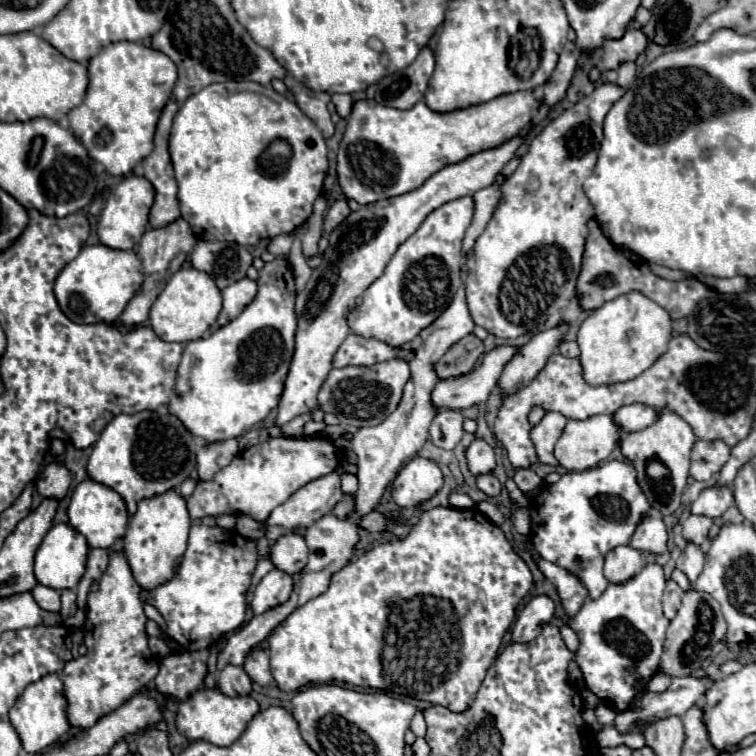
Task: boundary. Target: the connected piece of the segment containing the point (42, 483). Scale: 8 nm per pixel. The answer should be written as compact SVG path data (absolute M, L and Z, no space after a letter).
M51 462L37 476L37 492L43 498L61 500L67 494L69 482L71 482L71 476L69 476L67 466L61 462Z

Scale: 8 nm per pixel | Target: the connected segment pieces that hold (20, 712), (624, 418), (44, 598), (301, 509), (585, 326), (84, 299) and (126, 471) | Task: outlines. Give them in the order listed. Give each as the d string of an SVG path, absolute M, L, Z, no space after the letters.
M47 674L39 682L27 686L27 690L17 698L15 706L9 710L9 720L19 734L23 748L31 754L37 754L49 744L57 742L71 728L67 720L67 698L65 698L61 676Z
M629 404L619 408L613 414L613 422L623 430L623 432L635 432L635 430L643 430L647 426L651 426L651 422L655 422L657 418L657 410L645 404Z
M37 584L31 592L33 592L37 604L39 604L43 610L49 610L49 612L59 612L59 610L61 610L59 590L51 590L51 588L47 588L47 586Z
M331 472L299 488L287 502L277 506L269 514L267 524L279 524L285 528L307 528L311 526L311 522L329 514L341 498L343 492L339 486L339 472Z
M629 292L611 302L605 302L601 308L593 310L591 316L585 318L577 332L583 378L591 386L633 380L667 352L669 338L671 318L667 310L651 302L647 296L639 292Z
M95 244L83 246L79 256L61 270L55 282L55 298L63 314L75 324L111 324L119 318L141 284L141 260L133 250L111 250L103 244Z
M139 412L119 414L101 432L93 444L87 462L89 478L113 488L121 494L129 514L135 514L137 502L155 494L163 494L191 476L195 468L195 436L173 414Z

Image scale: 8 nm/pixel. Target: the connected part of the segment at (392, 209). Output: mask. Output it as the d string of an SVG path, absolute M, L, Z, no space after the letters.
M513 138L499 148L477 152L463 162L445 166L437 174L433 174L421 188L393 196L387 200L379 200L367 206L361 206L357 212L351 212L331 234L329 246L323 254L323 262L319 268L311 272L307 286L297 294L297 336L295 336L295 354L291 360L291 368L285 380L285 390L281 402L277 406L277 420L273 428L253 428L239 438L241 448L249 448L267 440L269 436L283 436L279 426L293 420L299 414L307 414L317 406L317 392L331 372L331 360L341 342L351 334L347 324L347 314L355 308L355 298L359 298L371 282L375 282L387 262L393 258L395 250L423 224L423 220L445 202L473 196L477 190L493 184L495 176L501 168L513 158L515 150L521 146L521 138Z

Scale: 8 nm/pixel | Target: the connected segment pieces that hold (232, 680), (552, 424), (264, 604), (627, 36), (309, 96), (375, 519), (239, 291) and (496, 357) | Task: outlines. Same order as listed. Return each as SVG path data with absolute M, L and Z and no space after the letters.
M225 666L217 678L219 692L227 696L249 696L251 694L251 678L245 674L241 666Z
M545 412L543 420L531 428L531 442L535 446L539 462L551 464L551 466L557 464L557 460L553 456L553 446L559 440L565 424L567 424L567 418L563 414Z
M273 568L255 588L253 592L253 600L251 600L251 608L253 614L263 614L283 602L287 602L287 598L291 596L293 590L293 578L277 568Z
M631 28L629 32L623 34L623 38L607 38L607 42L603 42L603 46L599 50L595 50L597 54L595 60L597 64L601 62L601 68L607 72L607 70L617 70L623 62L635 62L637 56L645 50L647 46L647 36L637 30L637 28Z
M295 90L293 94L297 106L319 126L319 130L323 132L325 138L333 136L333 122L331 122L331 116L329 116L329 110L327 110L327 104L329 104L329 94L327 92L313 92L313 90Z
M377 510L365 514L365 516L361 518L361 522L359 522L359 528L367 530L367 532L383 532L385 526L387 526L385 514L383 514L383 512L377 512Z
M243 278L243 280L227 286L223 290L223 310L217 320L219 326L237 318L243 312L243 308L255 298L255 294L257 294L257 284L249 278Z
M495 346L491 352L483 356L481 366L471 370L471 374L439 380L433 390L435 406L459 410L485 402L491 390L497 386L497 380L505 364L517 354L517 350L517 346Z

